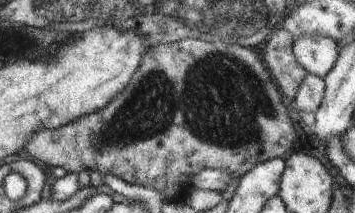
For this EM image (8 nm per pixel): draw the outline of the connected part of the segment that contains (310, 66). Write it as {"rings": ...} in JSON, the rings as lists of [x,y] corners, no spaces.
{"rings":[[[319,34],[292,40],[291,51],[301,69],[322,79],[332,70],[338,54],[336,43]]]}

